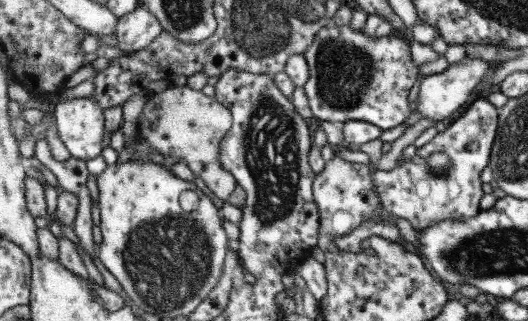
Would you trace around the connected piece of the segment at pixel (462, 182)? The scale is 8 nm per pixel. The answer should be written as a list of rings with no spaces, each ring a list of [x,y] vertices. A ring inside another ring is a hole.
[[[479,97],[470,104],[469,108],[464,114],[462,114],[458,119],[455,119],[445,130],[443,129],[442,131],[439,131],[431,141],[427,142],[422,147],[419,147],[414,157],[411,157],[411,159],[407,160],[401,159],[399,164],[393,170],[376,170],[373,176],[373,181],[385,211],[387,211],[387,213],[395,215],[395,217],[404,218],[405,220],[409,221],[412,227],[417,232],[423,232],[423,229],[427,228],[427,226],[433,223],[438,223],[439,221],[446,221],[447,219],[451,219],[452,221],[468,221],[471,217],[476,217],[477,215],[479,215],[482,211],[481,207],[479,207],[479,203],[481,203],[481,199],[483,199],[483,195],[485,195],[485,193],[483,193],[483,181],[481,181],[481,171],[483,171],[485,167],[489,167],[489,162],[491,162],[493,144],[496,143],[499,124],[499,108],[496,105],[493,105],[493,102],[489,101],[489,98]]]

